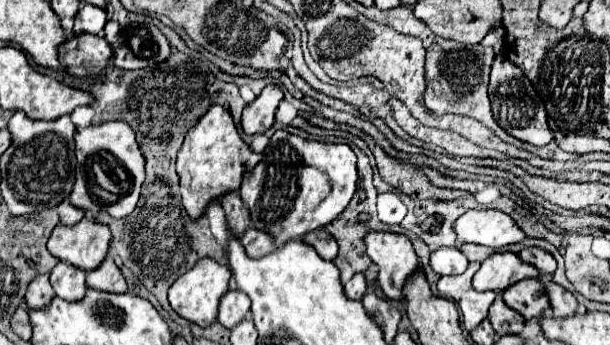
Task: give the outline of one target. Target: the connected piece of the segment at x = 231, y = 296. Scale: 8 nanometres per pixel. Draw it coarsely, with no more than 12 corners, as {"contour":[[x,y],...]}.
{"contour":[[227,291],[217,321],[233,329],[251,311],[251,299]]}

